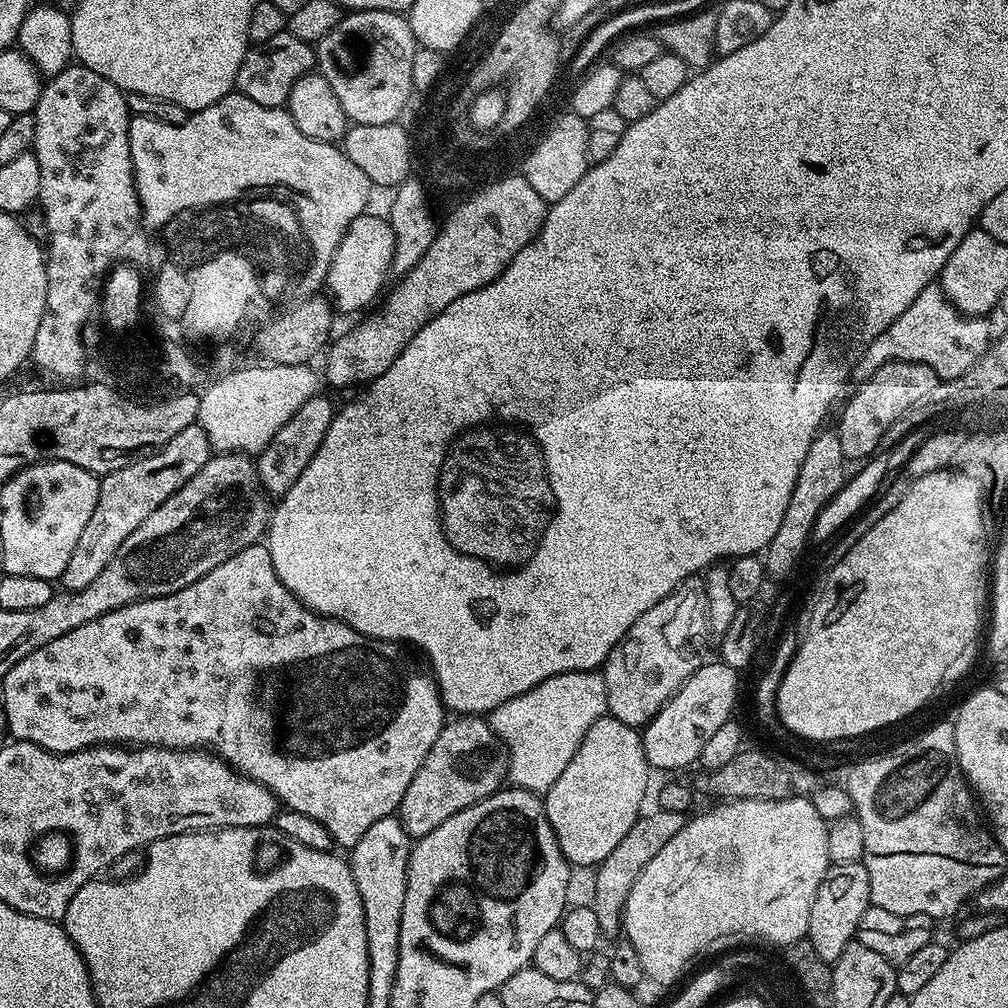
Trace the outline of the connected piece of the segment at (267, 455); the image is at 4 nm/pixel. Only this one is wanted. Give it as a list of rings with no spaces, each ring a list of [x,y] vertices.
[[[315,394],[308,401],[299,406],[294,416],[272,438],[269,444],[258,453],[255,461],[256,473],[260,475],[260,483],[269,497],[279,498],[285,496],[298,482],[298,474],[306,470],[310,458],[322,446],[322,438],[326,438],[326,430],[330,430],[330,422],[334,415],[334,407],[323,394]]]

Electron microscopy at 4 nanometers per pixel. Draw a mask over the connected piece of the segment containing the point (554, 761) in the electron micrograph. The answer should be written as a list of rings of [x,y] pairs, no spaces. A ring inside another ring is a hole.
[[[595,671],[554,674],[546,678],[546,682],[526,690],[526,694],[502,702],[502,706],[487,713],[486,719],[507,751],[507,779],[515,787],[543,794],[558,782],[586,730],[606,715],[609,715],[606,682],[603,675]]]

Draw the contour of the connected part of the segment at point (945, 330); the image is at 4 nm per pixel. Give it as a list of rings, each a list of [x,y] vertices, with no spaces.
[[[939,283],[927,284],[903,314],[898,314],[898,318],[894,318],[874,342],[860,349],[852,368],[852,380],[856,384],[866,382],[870,374],[895,360],[925,364],[940,376],[941,381],[954,380],[970,371],[979,356],[989,348],[986,321],[984,316],[966,316],[959,312],[946,298]]]

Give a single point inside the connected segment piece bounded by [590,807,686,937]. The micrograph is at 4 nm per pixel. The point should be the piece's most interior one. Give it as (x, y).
(615, 876)

